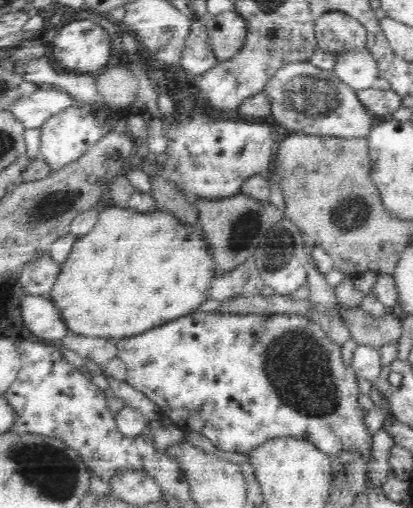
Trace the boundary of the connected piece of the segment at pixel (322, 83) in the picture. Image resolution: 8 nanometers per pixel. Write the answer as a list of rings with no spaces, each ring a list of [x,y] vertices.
[[[310,62],[291,63],[280,68],[268,82],[264,93],[270,98],[271,116],[274,116],[278,124],[284,124],[284,128],[291,133],[334,138],[364,138],[378,124],[376,117],[363,106],[356,91],[340,81],[334,72],[322,70]]]

